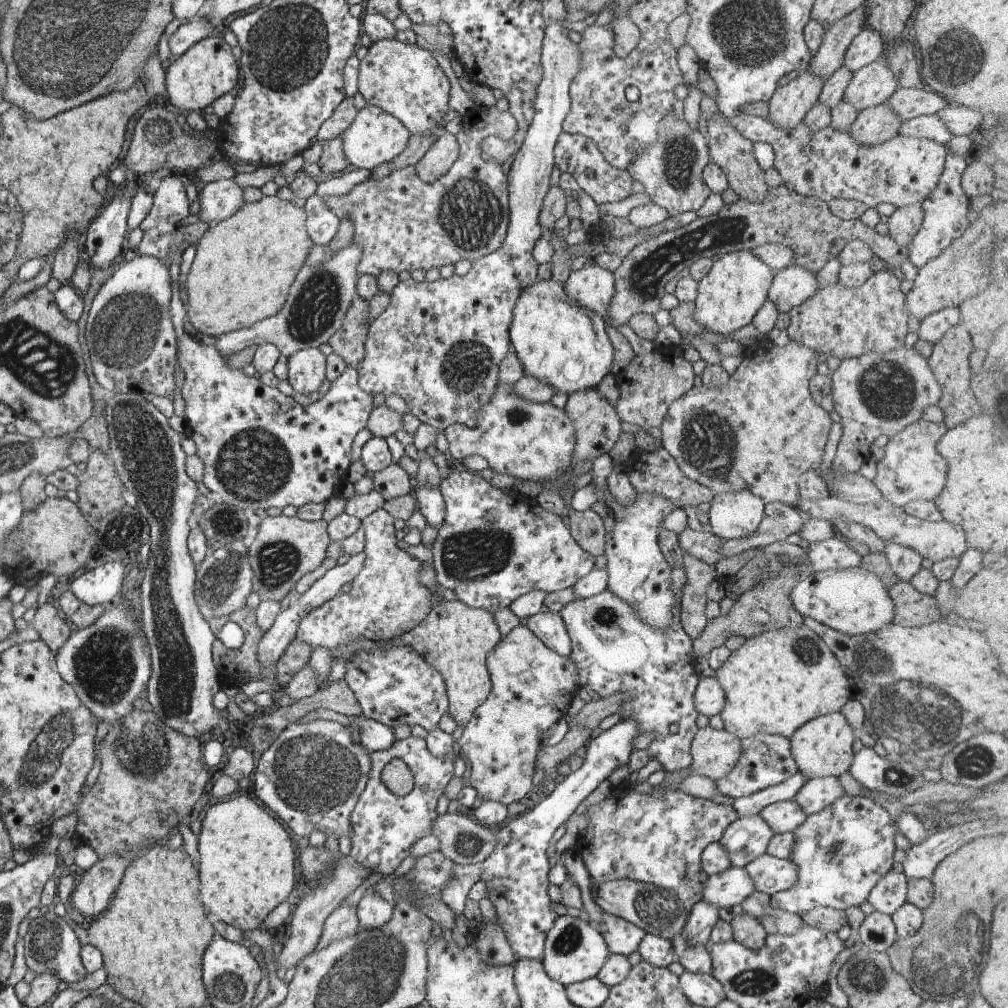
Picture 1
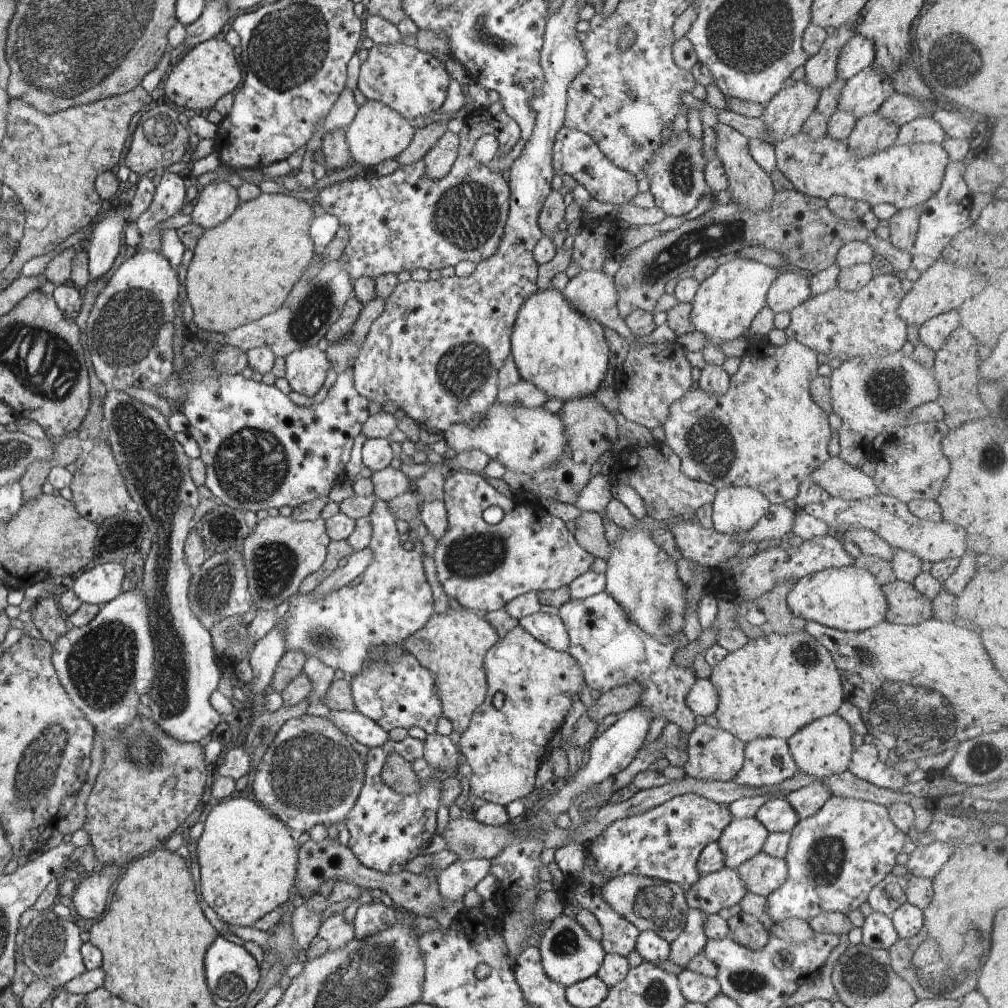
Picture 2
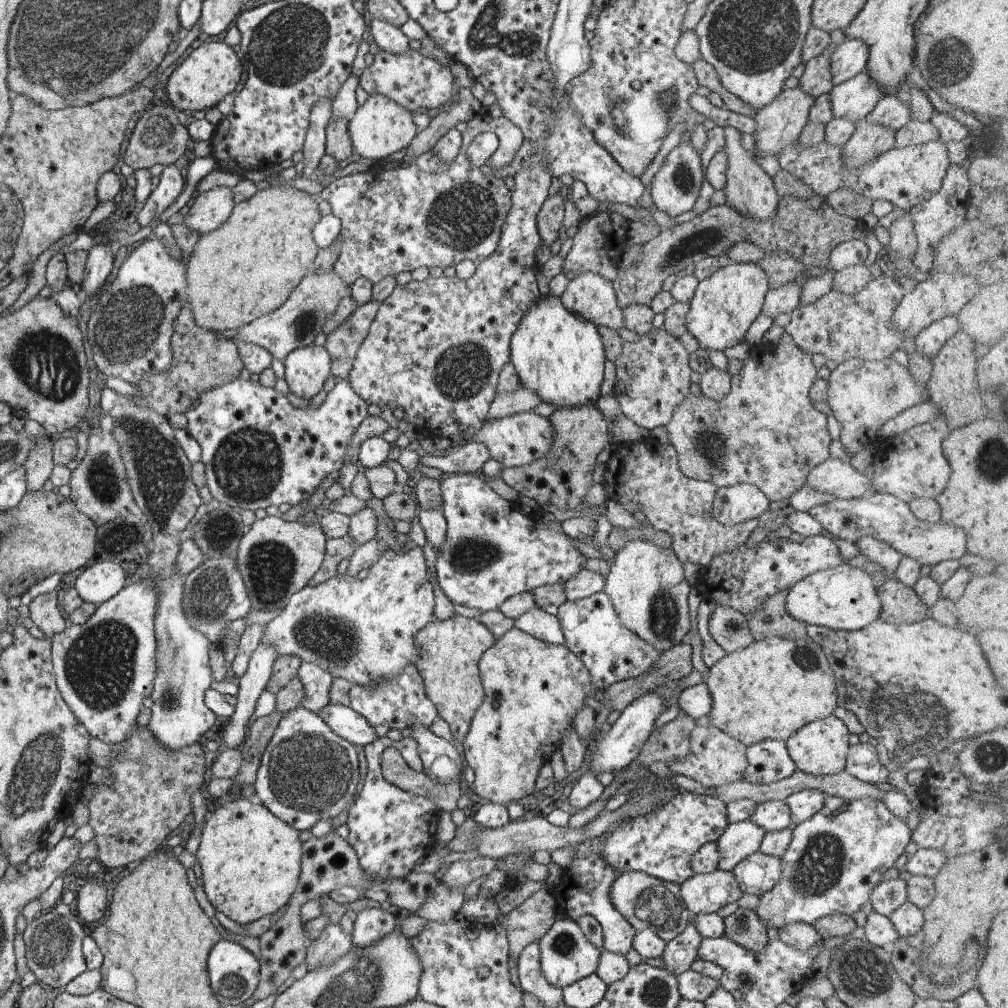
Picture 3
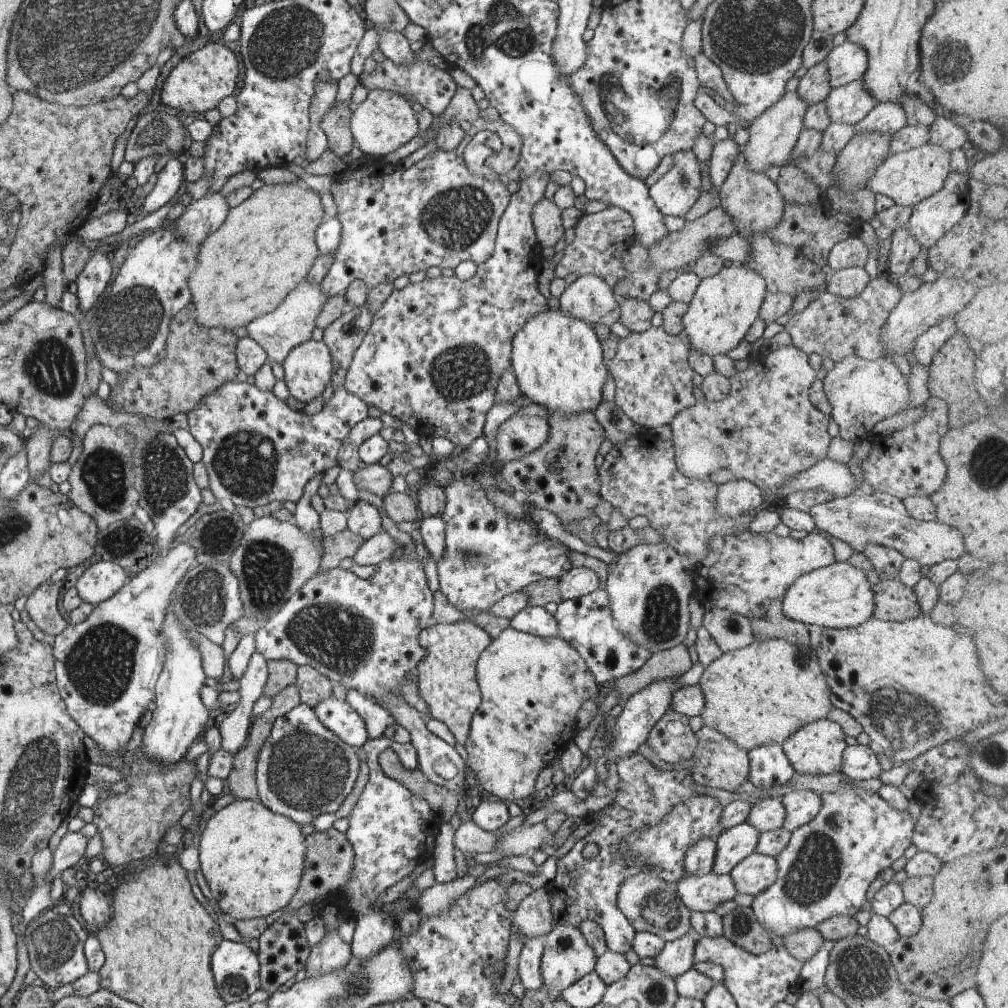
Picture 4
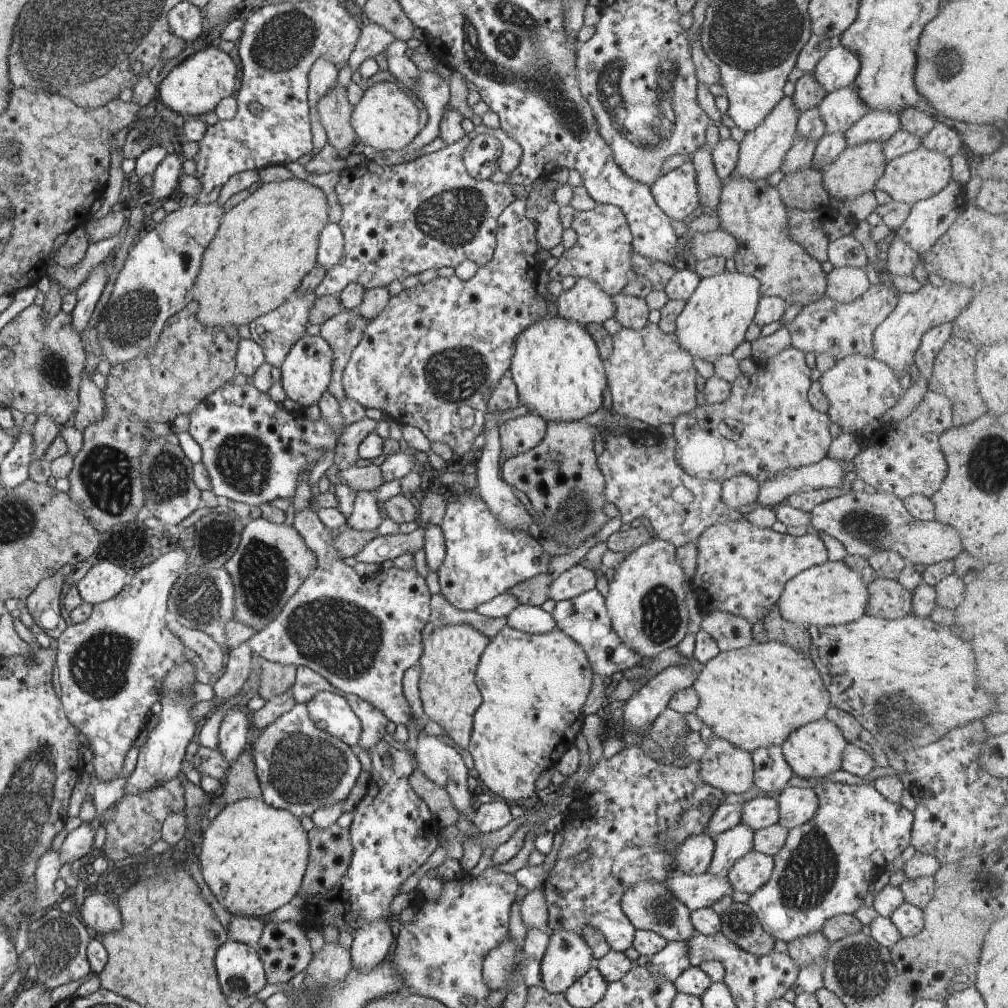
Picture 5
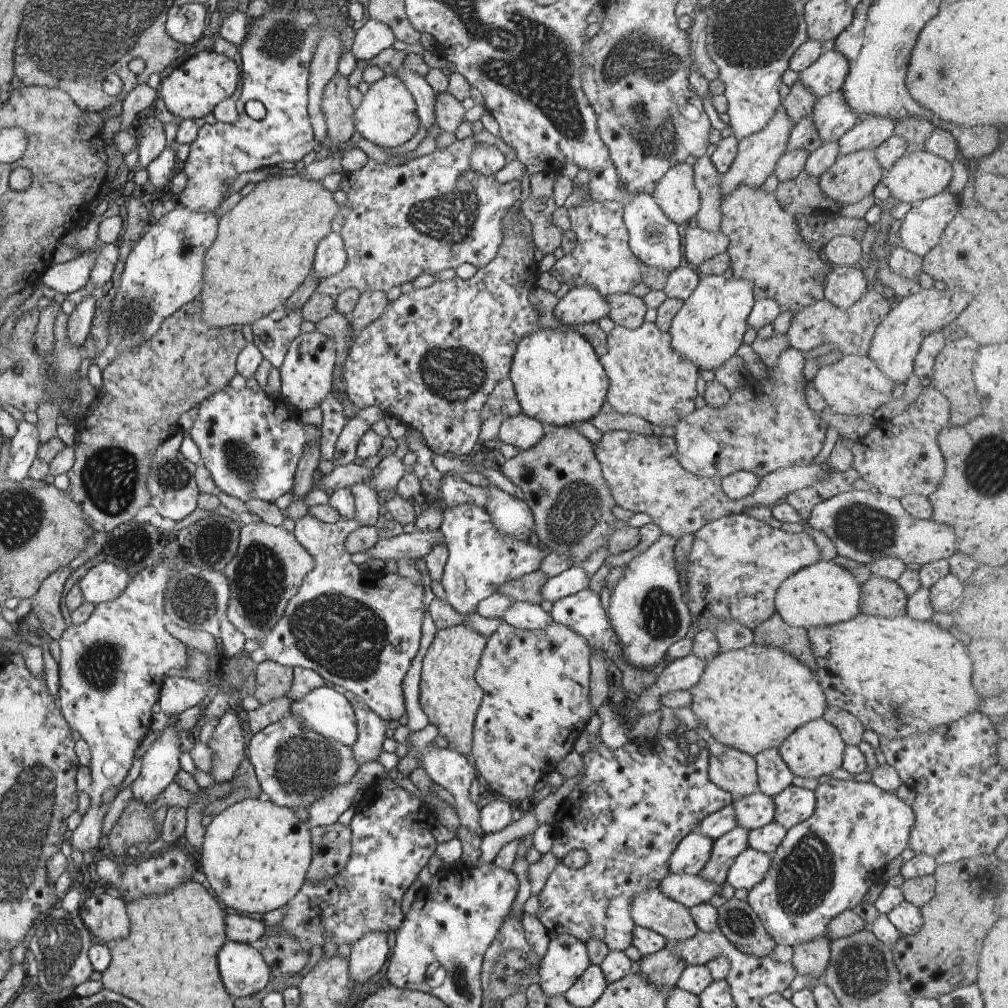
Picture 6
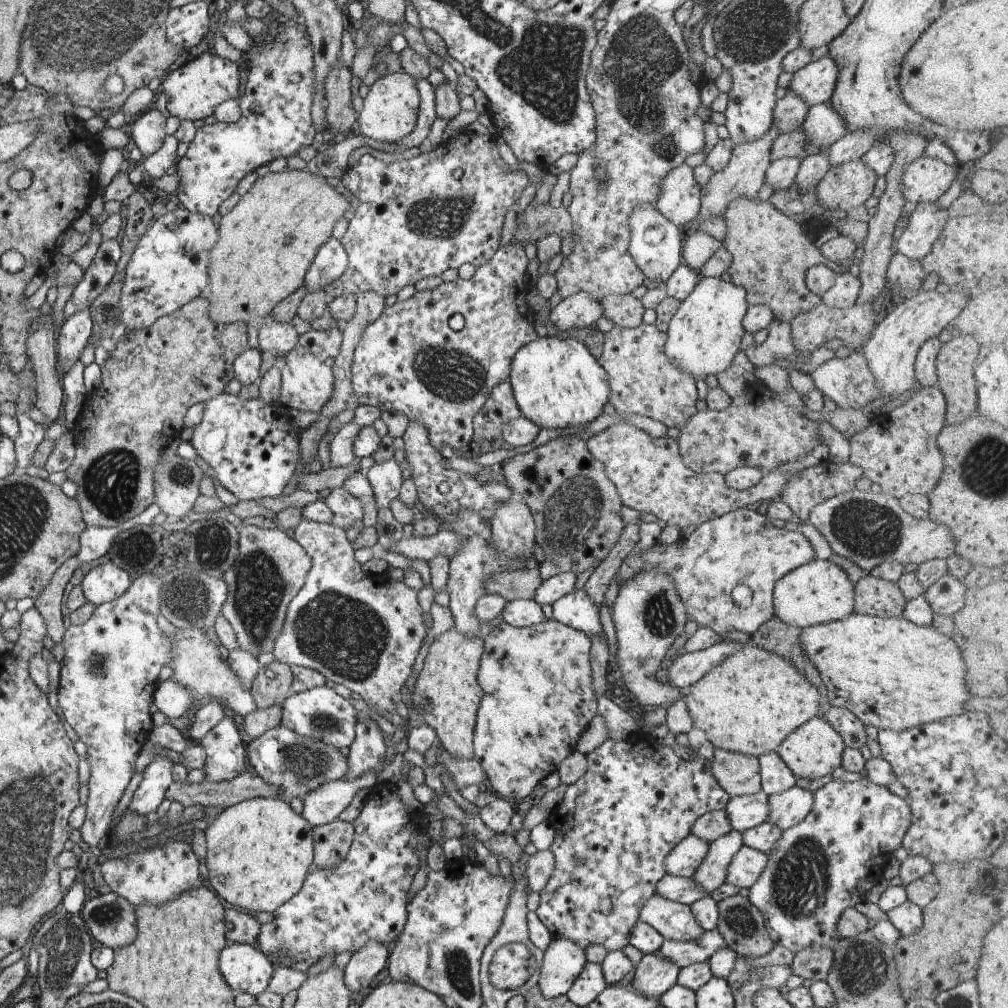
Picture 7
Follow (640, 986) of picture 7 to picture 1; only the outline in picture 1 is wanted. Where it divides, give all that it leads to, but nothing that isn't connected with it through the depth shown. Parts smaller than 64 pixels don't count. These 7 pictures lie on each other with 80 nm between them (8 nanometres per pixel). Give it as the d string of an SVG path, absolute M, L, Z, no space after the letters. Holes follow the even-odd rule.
M704 900L696 903L686 915L682 936L692 946L709 944L712 928L720 920L719 909Z

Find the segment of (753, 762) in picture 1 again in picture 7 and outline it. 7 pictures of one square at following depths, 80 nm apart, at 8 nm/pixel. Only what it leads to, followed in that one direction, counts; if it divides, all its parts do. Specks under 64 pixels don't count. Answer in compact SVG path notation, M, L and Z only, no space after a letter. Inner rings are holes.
M768 753L759 758L761 790L768 796L784 792L796 784L797 776L786 766L781 756Z

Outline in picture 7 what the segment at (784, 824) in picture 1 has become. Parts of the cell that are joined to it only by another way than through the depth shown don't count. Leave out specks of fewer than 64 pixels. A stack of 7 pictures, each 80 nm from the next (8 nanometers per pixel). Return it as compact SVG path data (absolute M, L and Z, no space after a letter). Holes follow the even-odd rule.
M764 791L753 795L731 796L724 810L731 828L743 833L767 821L769 797Z

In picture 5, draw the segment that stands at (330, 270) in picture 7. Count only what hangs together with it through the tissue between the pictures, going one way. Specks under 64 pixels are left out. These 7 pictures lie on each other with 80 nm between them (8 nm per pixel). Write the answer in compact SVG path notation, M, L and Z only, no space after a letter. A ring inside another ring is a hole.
M332 222L322 228L317 248L318 264L332 270L344 258L344 235L339 224Z

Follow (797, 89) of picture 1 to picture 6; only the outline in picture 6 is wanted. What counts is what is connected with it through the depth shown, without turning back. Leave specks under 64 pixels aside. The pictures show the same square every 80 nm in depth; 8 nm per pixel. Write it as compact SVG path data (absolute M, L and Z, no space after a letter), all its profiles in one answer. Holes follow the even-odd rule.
M780 106L770 119L770 122L762 130L739 141L736 158L732 161L728 172L725 172L719 178L721 204L740 185L750 187L751 189L762 188L766 179L773 174L778 159L784 154L793 126L793 122L788 118L783 107Z

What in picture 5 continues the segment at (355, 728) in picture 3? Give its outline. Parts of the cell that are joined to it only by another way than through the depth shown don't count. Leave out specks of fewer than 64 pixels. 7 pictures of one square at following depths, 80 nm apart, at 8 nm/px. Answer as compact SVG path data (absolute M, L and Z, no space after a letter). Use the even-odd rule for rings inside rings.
M322 691L306 704L310 718L321 731L335 736L348 746L358 744L362 725L343 694Z

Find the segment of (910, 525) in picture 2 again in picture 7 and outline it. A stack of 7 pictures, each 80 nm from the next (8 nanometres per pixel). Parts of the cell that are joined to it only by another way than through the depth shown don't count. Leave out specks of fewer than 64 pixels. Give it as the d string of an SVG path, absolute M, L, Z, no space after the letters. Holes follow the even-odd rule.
M856 488L845 490L817 504L809 514L809 521L830 543L834 553L847 558L852 564L857 564L865 570L866 574L884 561L896 561L903 565L921 565L934 559L947 559L955 552L956 540L946 525L935 523L929 518L915 519L899 505L899 499L884 492L874 493L871 490L863 492Z

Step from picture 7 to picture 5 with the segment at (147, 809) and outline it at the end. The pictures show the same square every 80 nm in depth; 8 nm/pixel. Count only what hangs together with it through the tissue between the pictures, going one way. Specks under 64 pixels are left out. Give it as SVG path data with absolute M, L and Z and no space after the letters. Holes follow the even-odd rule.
M188 659L176 664L173 671L163 678L162 711L158 714L160 721L154 730L146 733L145 740L140 745L135 771L128 779L128 786L126 786L128 794L135 795L156 790L158 786L179 776L182 758L187 754L186 746L196 734L197 723L194 723L190 717L190 709L196 703L189 696L192 684L197 681L194 673L195 668Z

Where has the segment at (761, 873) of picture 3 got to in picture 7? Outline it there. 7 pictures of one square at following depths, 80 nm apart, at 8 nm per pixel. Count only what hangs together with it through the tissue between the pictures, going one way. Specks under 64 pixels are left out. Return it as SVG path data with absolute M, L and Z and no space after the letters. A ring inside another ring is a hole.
M742 845L728 865L725 882L739 889L750 888L764 870L768 857L765 852Z

